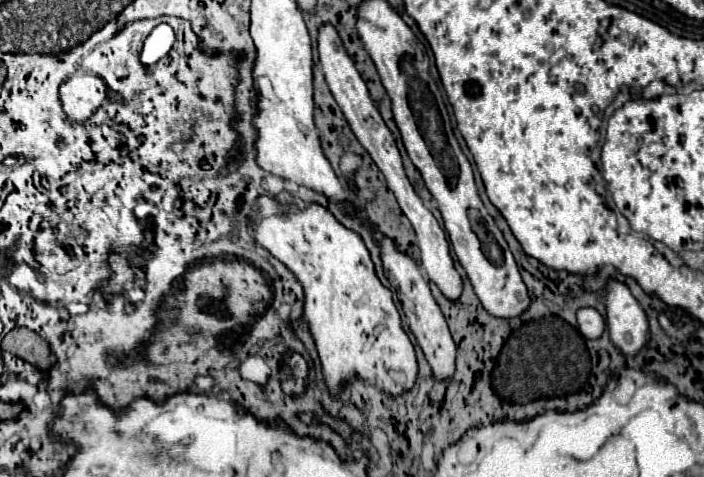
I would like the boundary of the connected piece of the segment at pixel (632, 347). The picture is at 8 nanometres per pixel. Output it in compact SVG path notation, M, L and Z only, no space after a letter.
M615 280L607 286L605 308L611 342L625 356L635 356L647 344L649 336L649 322L643 308L633 298L629 288Z

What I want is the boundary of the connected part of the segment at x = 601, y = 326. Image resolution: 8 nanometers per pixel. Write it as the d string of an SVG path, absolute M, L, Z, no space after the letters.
M581 308L577 312L577 322L579 322L579 331L589 340L601 338L606 327L605 318L595 308Z

